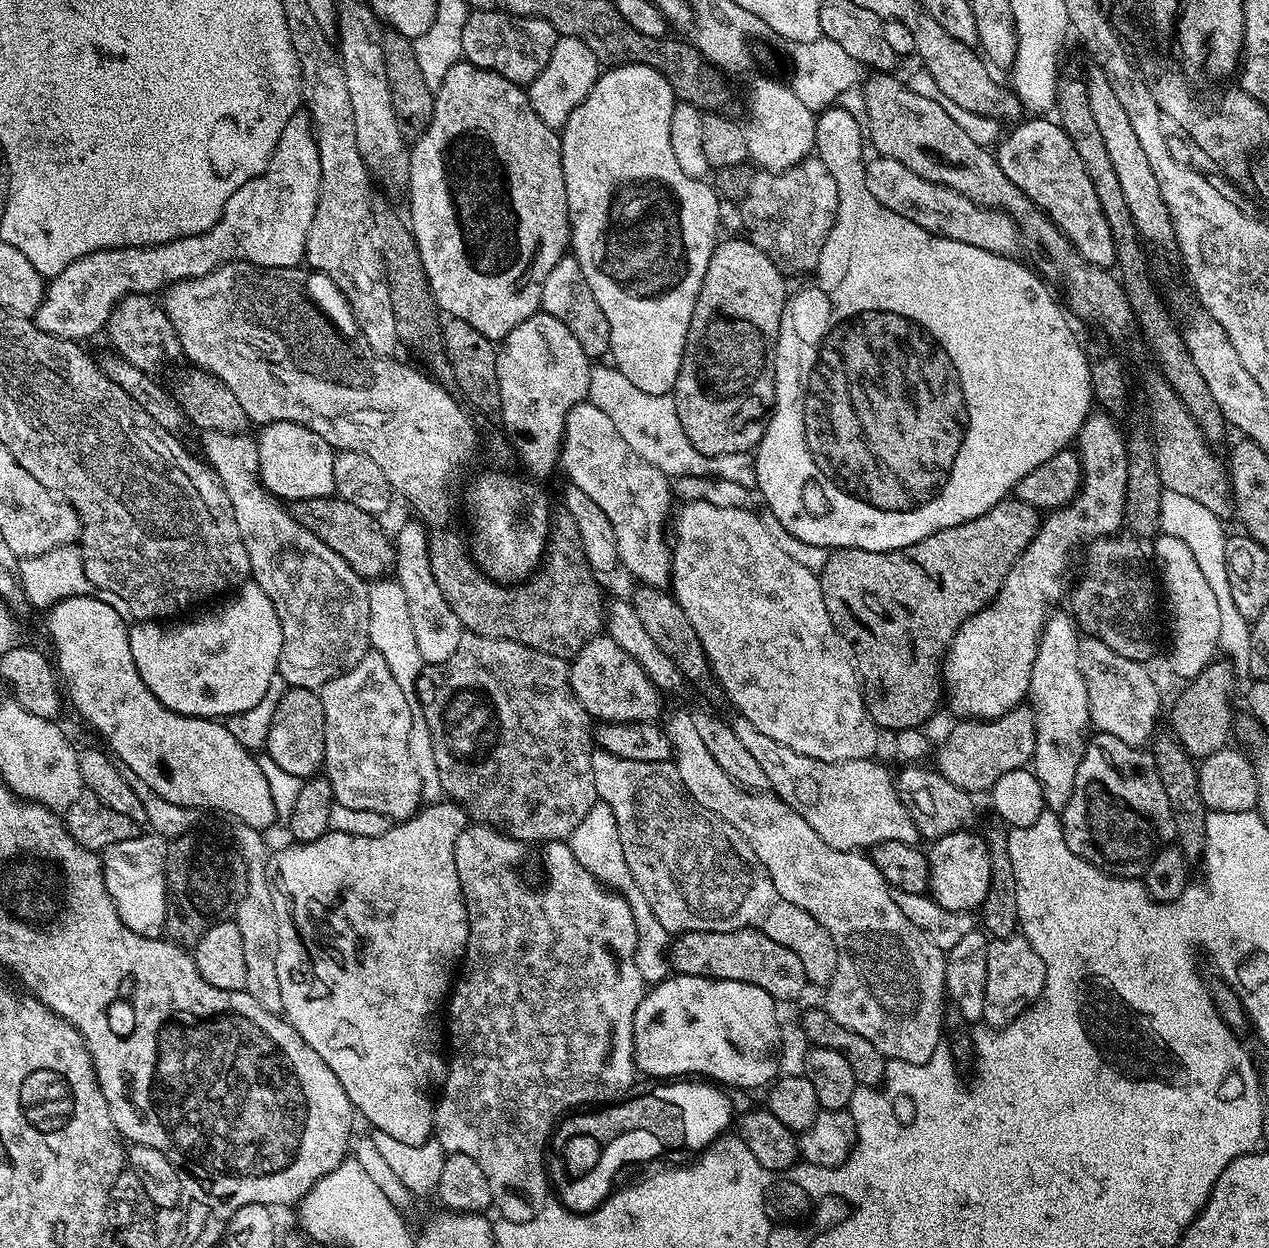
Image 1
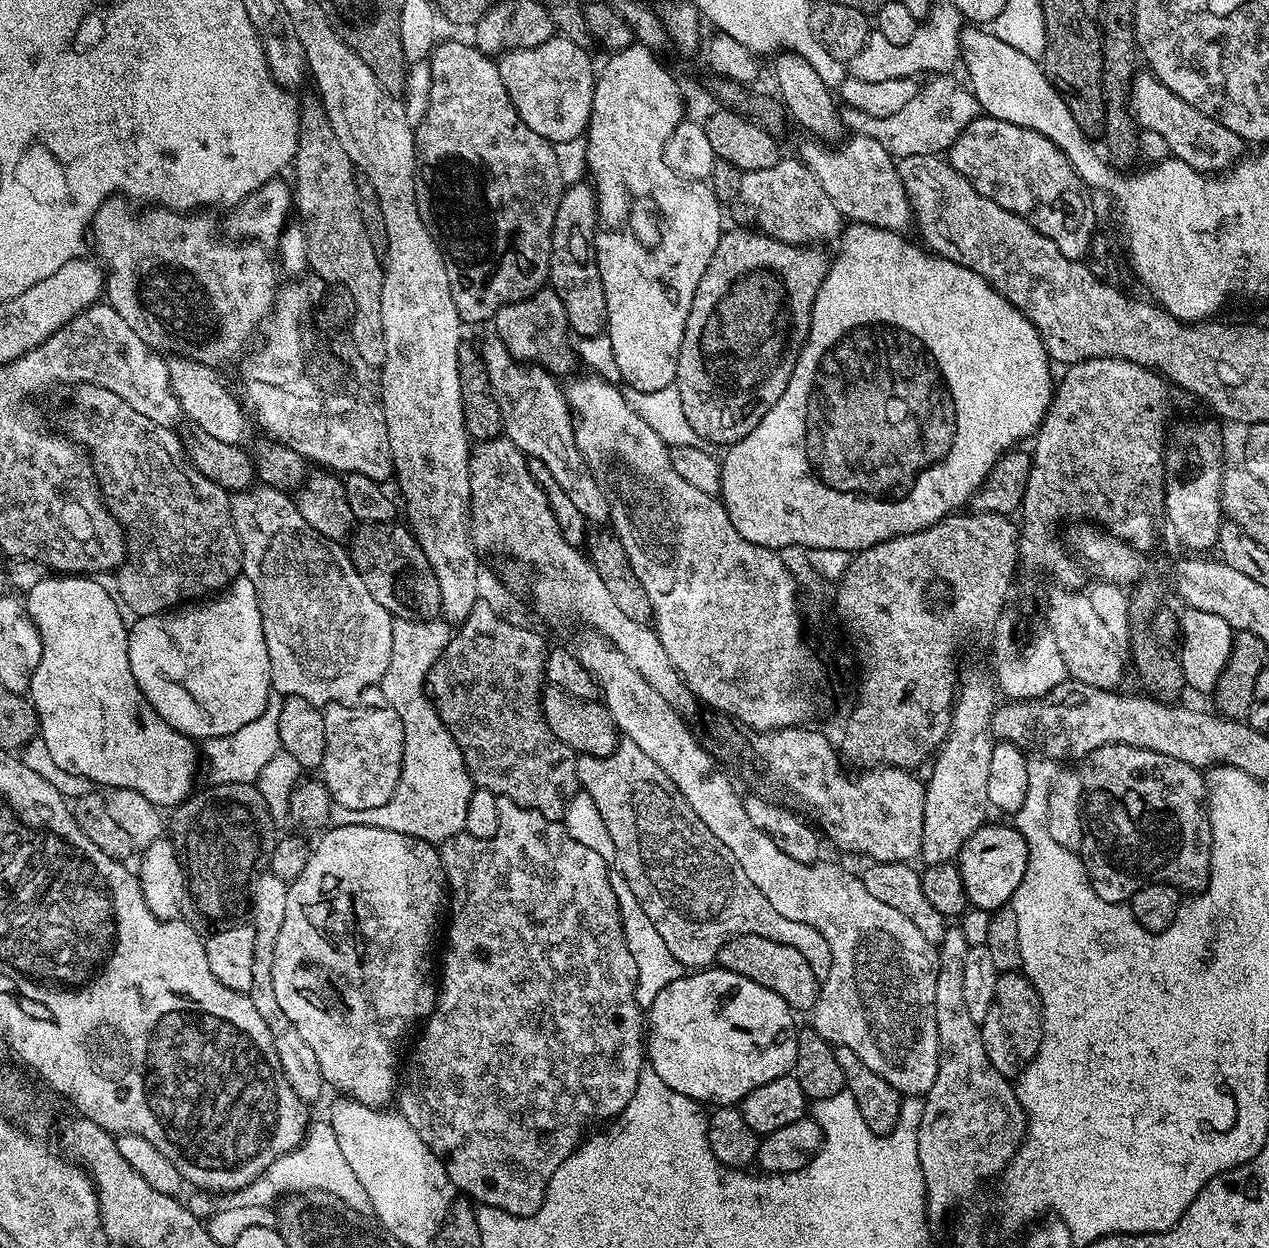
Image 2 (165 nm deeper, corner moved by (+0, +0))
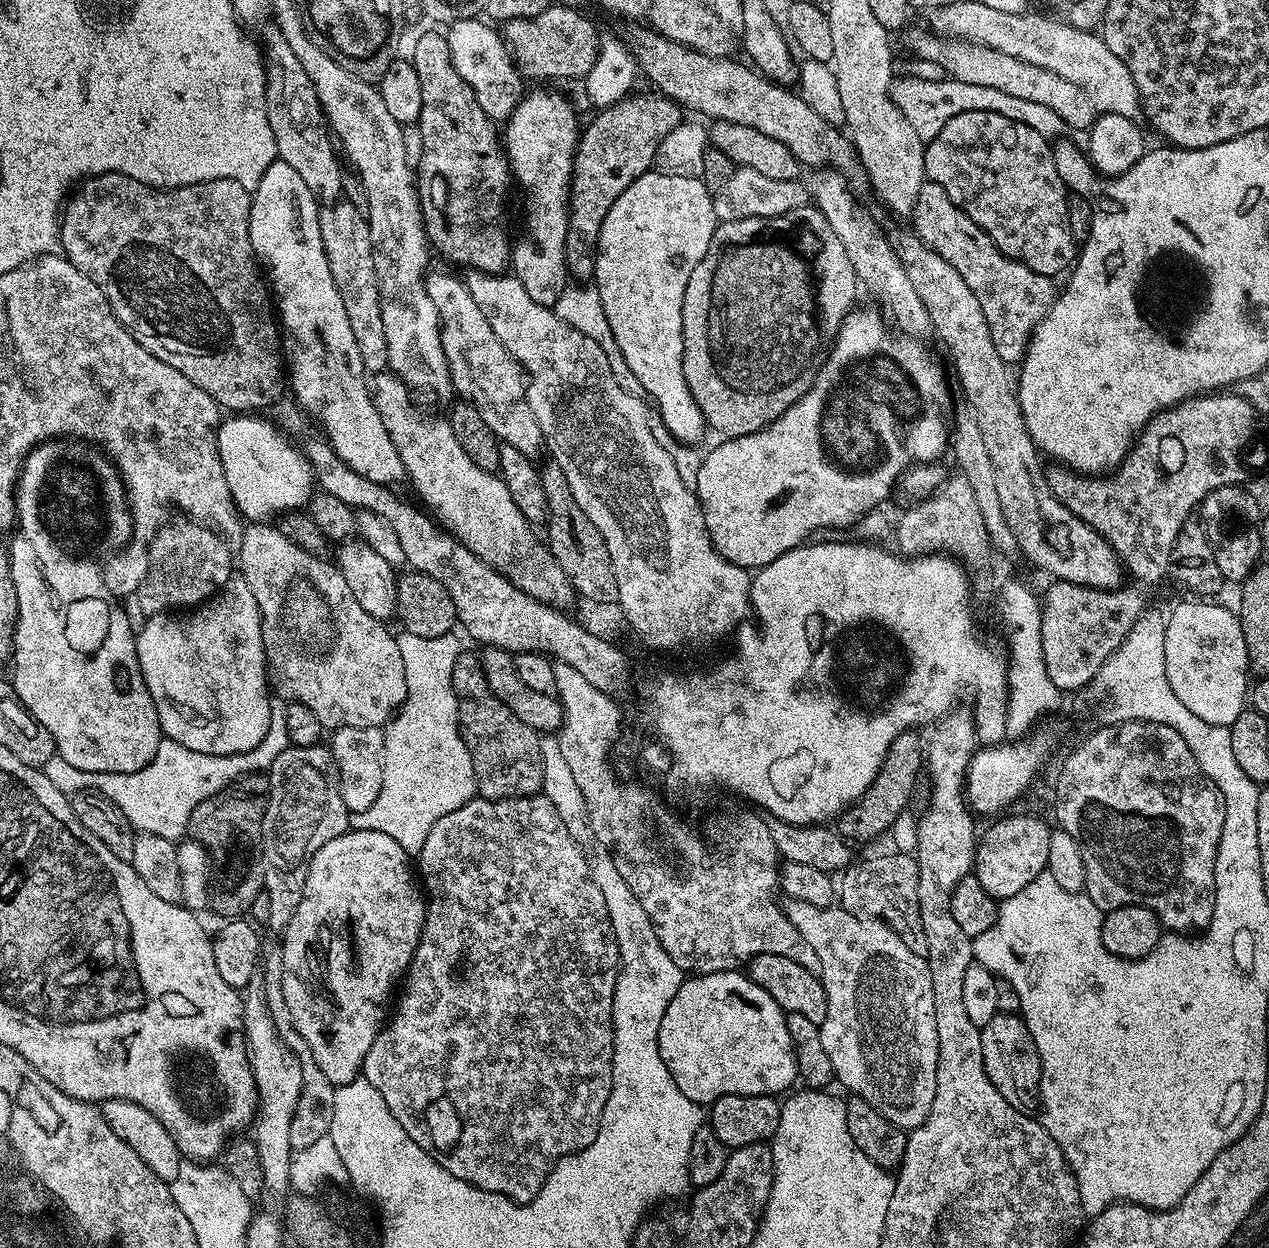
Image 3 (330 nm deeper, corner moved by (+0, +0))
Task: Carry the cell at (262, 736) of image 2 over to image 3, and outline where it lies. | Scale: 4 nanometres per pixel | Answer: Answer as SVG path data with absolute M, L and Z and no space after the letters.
M273 699L270 706L270 726L266 730L266 738L254 746L254 750L246 750L242 754L198 754L194 750L186 750L186 746L164 738L161 739L154 758L142 770L133 772L83 772L78 766L70 766L68 760L63 760L59 754L52 756L46 762L42 771L58 790L71 798L77 792L96 792L104 796L127 818L137 833L149 832L173 842L179 841L188 831L190 814L206 798L231 788L243 776L252 776L255 772L267 773L272 767L274 758L282 754L290 745L286 738L285 701Z

